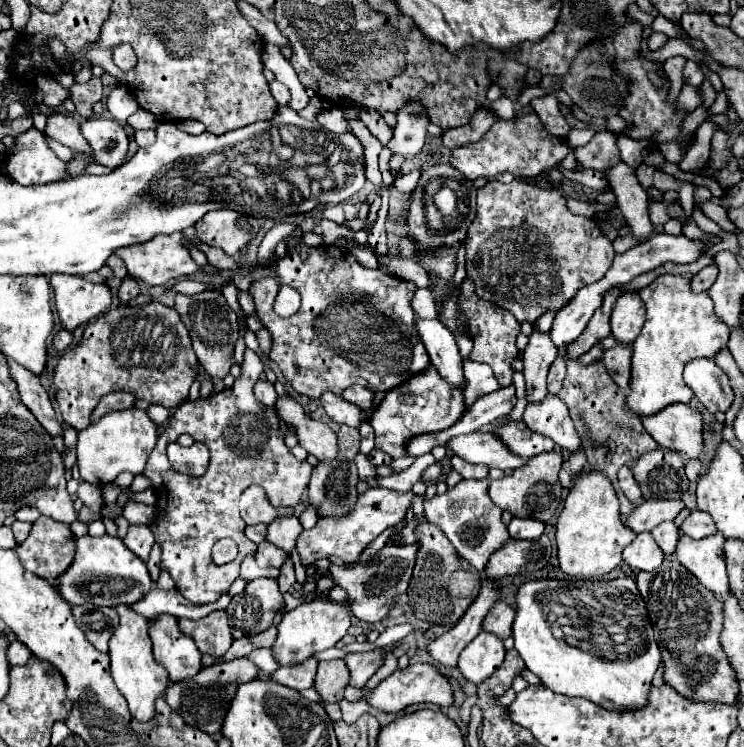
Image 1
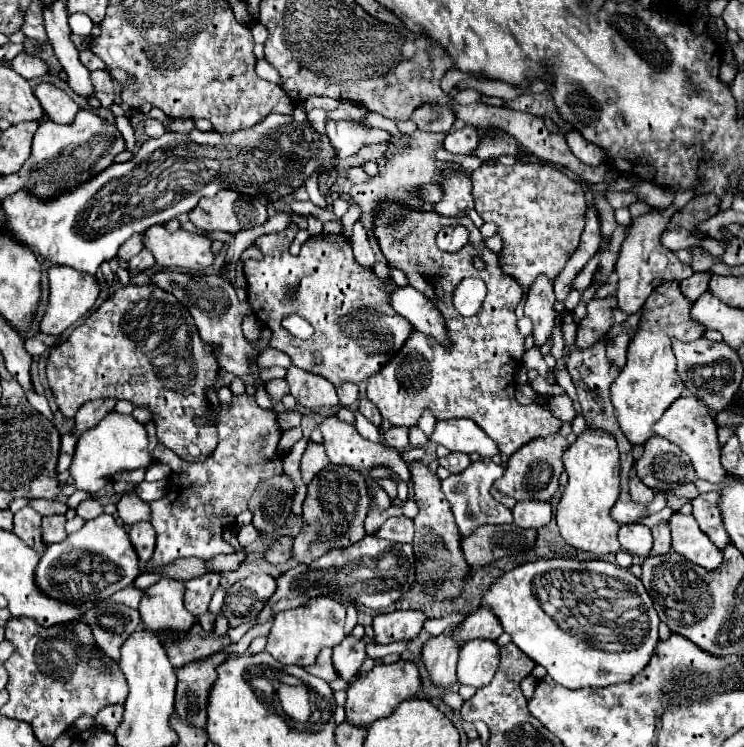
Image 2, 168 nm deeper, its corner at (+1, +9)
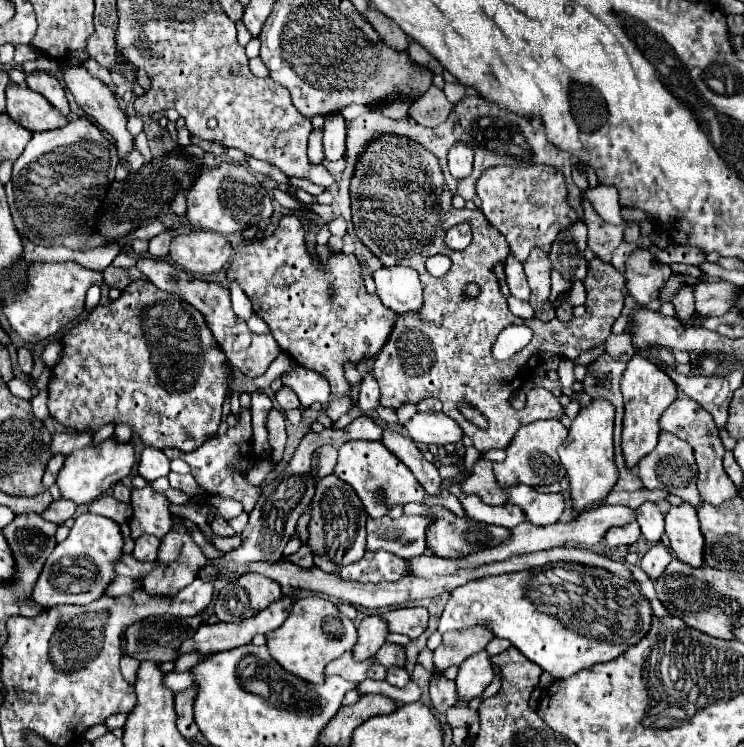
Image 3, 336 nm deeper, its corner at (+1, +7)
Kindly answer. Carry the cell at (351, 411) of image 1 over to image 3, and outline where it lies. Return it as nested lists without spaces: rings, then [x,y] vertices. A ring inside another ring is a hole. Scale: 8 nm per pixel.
[[[298,366],[296,370],[282,374],[282,382],[296,392],[302,408],[310,408],[314,402],[326,404],[330,400],[330,388],[326,384],[326,378],[314,370]]]

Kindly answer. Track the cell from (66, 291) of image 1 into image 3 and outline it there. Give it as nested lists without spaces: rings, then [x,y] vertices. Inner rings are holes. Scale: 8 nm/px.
[[[58,262],[58,264],[32,264],[28,270],[28,286],[4,294],[4,314],[10,320],[10,326],[26,340],[26,342],[42,342],[48,336],[60,332],[68,322],[78,318],[84,312],[86,290],[92,284],[102,282],[102,274],[88,270],[74,262]]]

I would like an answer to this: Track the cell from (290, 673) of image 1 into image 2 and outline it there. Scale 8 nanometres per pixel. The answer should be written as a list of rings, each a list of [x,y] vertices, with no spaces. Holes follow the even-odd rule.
[[[324,648],[316,660],[314,666],[306,668],[310,674],[318,676],[318,678],[324,678],[324,680],[336,680],[338,678],[338,672],[334,670],[334,664],[332,664],[332,650],[330,648]]]

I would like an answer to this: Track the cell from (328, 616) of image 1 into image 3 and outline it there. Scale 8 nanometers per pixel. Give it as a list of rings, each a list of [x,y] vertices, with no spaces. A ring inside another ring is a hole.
[[[302,598],[294,604],[286,622],[266,634],[270,656],[294,676],[308,680],[312,684],[320,684],[324,680],[324,666],[342,656],[346,650],[352,650],[356,642],[356,626],[348,620],[336,604],[324,598]]]

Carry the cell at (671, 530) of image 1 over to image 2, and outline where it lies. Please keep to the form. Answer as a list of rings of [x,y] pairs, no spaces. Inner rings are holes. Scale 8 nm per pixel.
[[[660,524],[660,526],[654,526],[652,528],[652,536],[654,536],[654,544],[652,544],[652,550],[650,550],[650,556],[662,556],[662,554],[668,554],[672,544],[670,544],[670,528],[668,524]]]

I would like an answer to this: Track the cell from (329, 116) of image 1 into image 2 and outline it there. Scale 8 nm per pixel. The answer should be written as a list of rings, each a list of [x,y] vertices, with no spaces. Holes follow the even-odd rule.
[[[326,122],[326,136],[336,150],[338,160],[344,160],[356,154],[364,144],[384,144],[390,140],[390,134],[378,128],[366,130],[356,122]]]

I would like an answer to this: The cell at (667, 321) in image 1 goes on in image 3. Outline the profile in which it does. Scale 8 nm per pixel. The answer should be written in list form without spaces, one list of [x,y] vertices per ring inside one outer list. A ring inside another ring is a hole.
[[[640,352],[632,356],[628,362],[622,380],[620,390],[624,396],[624,430],[622,430],[622,450],[626,464],[634,468],[640,458],[650,454],[658,444],[658,418],[666,412],[666,408],[678,398],[678,388],[670,380],[666,372],[662,372],[656,364],[650,364]]]

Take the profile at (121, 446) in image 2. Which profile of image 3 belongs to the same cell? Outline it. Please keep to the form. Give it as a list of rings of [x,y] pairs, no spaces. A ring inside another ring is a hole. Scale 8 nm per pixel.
[[[114,436],[100,442],[98,446],[86,446],[82,450],[74,450],[70,456],[66,456],[66,462],[58,474],[58,488],[62,492],[64,500],[72,500],[78,506],[90,504],[102,494],[106,494],[116,482],[126,478],[136,462],[136,452],[132,442],[120,442]]]

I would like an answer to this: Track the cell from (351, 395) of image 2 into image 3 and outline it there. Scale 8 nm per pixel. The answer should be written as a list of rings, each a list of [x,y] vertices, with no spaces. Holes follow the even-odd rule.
[[[342,396],[342,398],[334,398],[330,404],[328,404],[328,410],[326,414],[332,418],[332,420],[338,420],[342,414],[346,414],[352,406],[352,400],[348,396]]]

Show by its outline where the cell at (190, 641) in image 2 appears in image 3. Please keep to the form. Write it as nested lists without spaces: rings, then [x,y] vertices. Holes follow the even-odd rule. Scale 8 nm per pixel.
[[[148,616],[134,622],[126,630],[126,652],[136,660],[166,662],[178,658],[178,648],[184,638],[190,638],[202,624],[200,616]]]

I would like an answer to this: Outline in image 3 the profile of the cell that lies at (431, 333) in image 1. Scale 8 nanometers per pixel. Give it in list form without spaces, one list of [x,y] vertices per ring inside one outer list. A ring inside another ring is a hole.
[[[404,266],[380,268],[372,274],[376,282],[376,294],[382,304],[396,314],[420,312],[424,304],[422,284],[418,280],[418,272]]]

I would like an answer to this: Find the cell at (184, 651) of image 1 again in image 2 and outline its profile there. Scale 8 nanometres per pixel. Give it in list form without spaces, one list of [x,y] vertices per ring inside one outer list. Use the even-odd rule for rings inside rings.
[[[162,580],[146,588],[140,600],[142,622],[156,630],[174,630],[186,632],[194,624],[194,616],[182,604],[184,582],[180,580]]]

